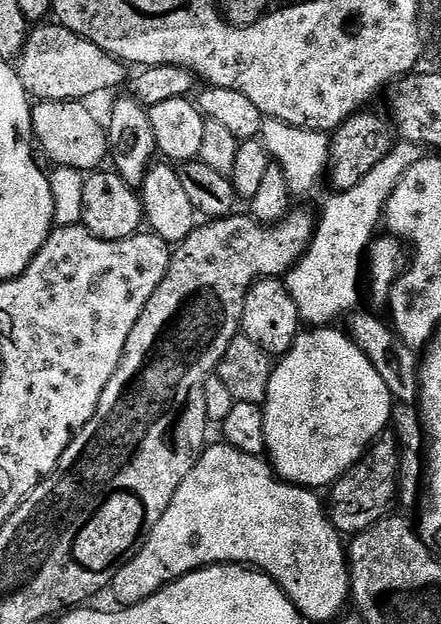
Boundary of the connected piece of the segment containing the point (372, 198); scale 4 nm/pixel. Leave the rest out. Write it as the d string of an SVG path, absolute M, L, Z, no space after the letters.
M398 141L393 150L367 172L362 182L355 184L355 188L330 193L317 218L317 231L313 233L307 252L283 278L302 323L325 328L336 323L333 322L336 318L344 319L358 309L357 285L363 282L363 259L382 225L387 200L395 192L401 177L422 157L422 147L413 142Z

